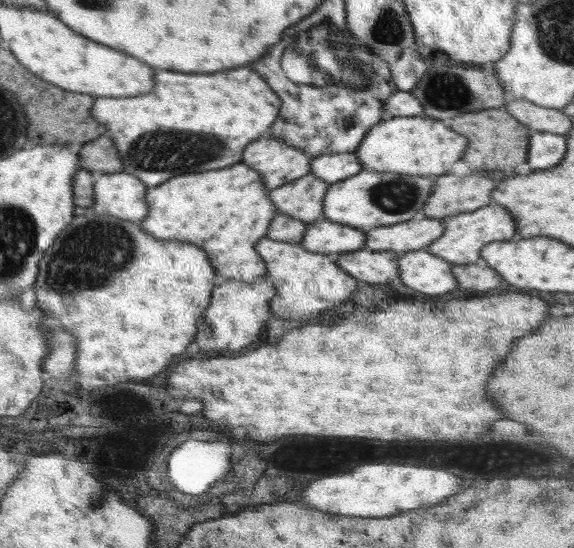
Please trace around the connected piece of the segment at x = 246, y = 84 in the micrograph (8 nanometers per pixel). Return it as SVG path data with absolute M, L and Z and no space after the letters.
M245 66L215 74L183 74L157 69L151 92L128 97L95 97L91 115L106 128L107 135L115 143L123 163L122 171L132 174L148 187L156 187L174 176L219 170L239 163L245 146L259 139L277 120L279 108L279 96L265 84L263 78Z

